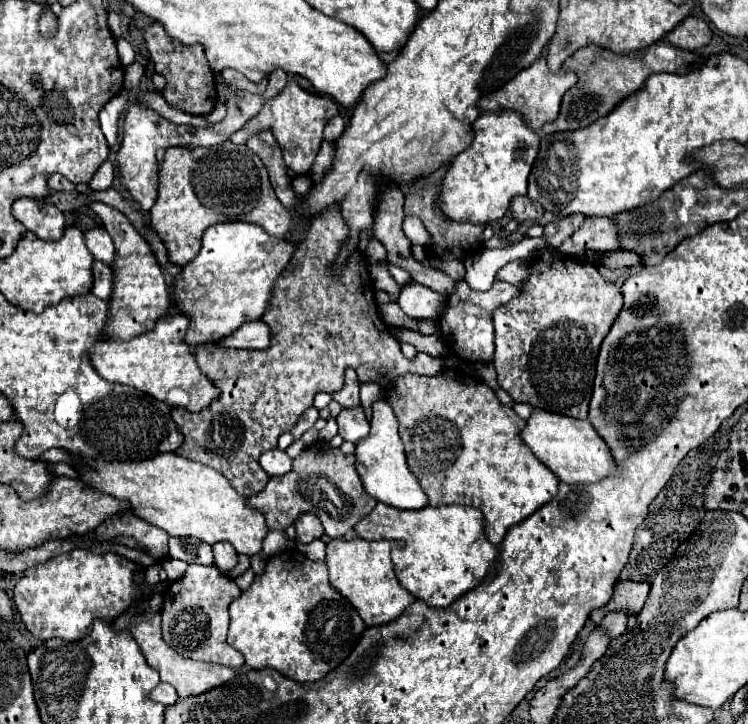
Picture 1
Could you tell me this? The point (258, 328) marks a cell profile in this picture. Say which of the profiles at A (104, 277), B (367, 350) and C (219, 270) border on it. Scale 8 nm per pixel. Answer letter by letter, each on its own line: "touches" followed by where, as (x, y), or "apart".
A: apart
B: touches (250, 348)
C: touches (238, 329)

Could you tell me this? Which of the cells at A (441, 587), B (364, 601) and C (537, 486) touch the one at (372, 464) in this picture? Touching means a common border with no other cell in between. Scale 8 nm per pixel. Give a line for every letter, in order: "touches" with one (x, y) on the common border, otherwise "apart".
A: touches (387, 504)
B: apart
C: touches (403, 450)

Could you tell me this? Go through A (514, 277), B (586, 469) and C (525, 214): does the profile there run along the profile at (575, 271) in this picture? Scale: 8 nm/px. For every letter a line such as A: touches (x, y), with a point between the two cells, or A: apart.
A: touches (528, 274)
B: touches (560, 413)
C: apart

